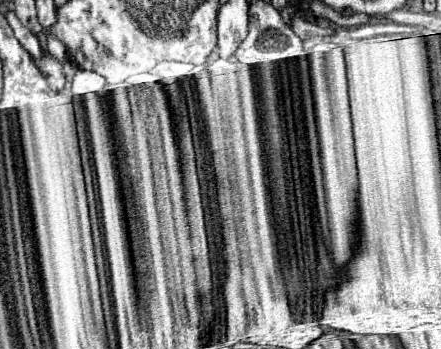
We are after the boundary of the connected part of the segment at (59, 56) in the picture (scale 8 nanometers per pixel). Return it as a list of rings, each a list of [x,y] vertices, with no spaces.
[[[48,34],[48,52],[58,62],[64,62],[64,58],[66,58],[66,46],[56,36],[52,36],[52,34]]]

